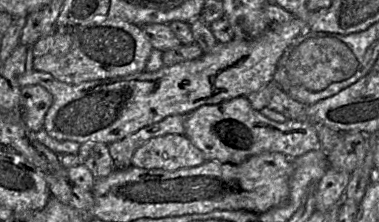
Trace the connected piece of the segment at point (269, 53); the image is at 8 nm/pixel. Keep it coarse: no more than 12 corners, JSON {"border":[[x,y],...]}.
{"border":[[293,17],[197,59],[73,85],[33,69],[50,137],[109,145],[260,91]]}

